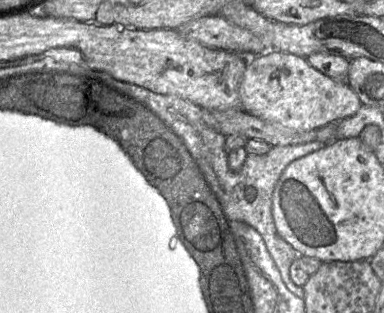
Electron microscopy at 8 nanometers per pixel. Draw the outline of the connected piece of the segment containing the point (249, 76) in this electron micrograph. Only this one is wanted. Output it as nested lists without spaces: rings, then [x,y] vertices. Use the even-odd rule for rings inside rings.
[[[278,50],[247,57],[240,86],[241,108],[263,120],[295,130],[317,130],[355,115],[362,102],[346,81],[339,81],[312,67],[306,58]]]

